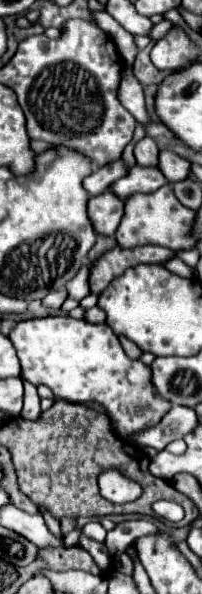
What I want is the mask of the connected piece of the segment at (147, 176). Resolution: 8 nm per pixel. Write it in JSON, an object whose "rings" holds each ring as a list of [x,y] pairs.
{"rings":[[[136,164],[136,166],[130,168],[128,176],[124,176],[122,180],[116,180],[110,190],[116,196],[120,196],[122,200],[126,200],[128,196],[132,196],[136,192],[144,192],[144,194],[154,192],[154,190],[162,188],[164,184],[168,184],[168,180],[160,172],[158,166],[156,168],[142,168],[142,166]]]}

